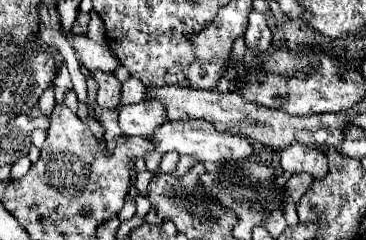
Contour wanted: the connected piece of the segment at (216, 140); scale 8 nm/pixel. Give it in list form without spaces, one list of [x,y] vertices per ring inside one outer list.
[[[182,119],[182,121],[168,121],[160,125],[152,139],[156,141],[156,149],[152,151],[152,157],[146,157],[146,167],[148,171],[156,173],[158,163],[164,153],[176,151],[180,155],[190,155],[200,163],[218,163],[218,161],[238,161],[244,157],[250,157],[256,153],[254,143],[250,137],[242,133],[230,133],[230,131],[218,131],[210,121],[206,119]]]

